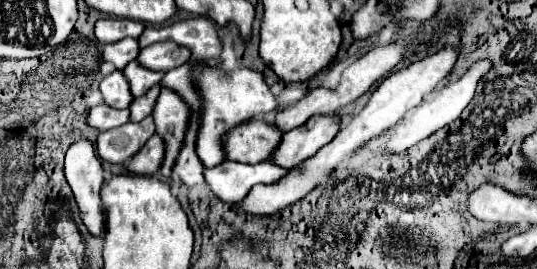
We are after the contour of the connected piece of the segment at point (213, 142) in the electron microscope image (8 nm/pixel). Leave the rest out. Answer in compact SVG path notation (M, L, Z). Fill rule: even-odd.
M197 65L193 69L193 85L201 99L201 123L197 133L197 157L203 161L205 167L219 165L225 155L221 149L221 137L241 121L249 121L257 113L271 113L277 111L277 101L269 87L263 81L263 75L251 69L235 69L223 71L217 65Z

